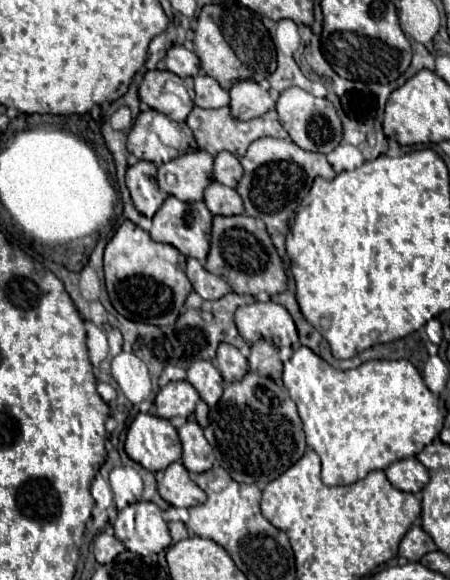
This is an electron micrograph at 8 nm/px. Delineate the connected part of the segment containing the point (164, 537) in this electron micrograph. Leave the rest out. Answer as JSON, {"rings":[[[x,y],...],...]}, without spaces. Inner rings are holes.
{"rings":[[[139,500],[125,510],[118,510],[113,528],[125,548],[141,556],[157,554],[171,546],[167,522],[161,516],[161,508],[153,502]]]}

